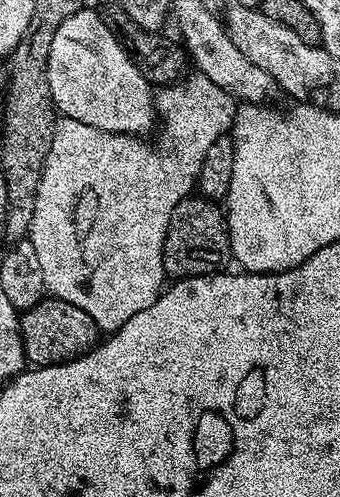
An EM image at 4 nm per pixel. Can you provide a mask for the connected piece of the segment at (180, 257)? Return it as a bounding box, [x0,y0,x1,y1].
[162,195,231,278]

